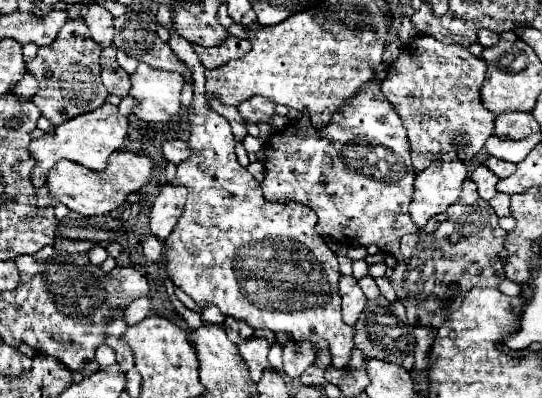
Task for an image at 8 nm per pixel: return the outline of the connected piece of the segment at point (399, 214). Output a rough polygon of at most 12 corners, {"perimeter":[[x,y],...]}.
{"perimeter":[[377,82],[265,142],[263,196],[399,260],[415,168]]}

